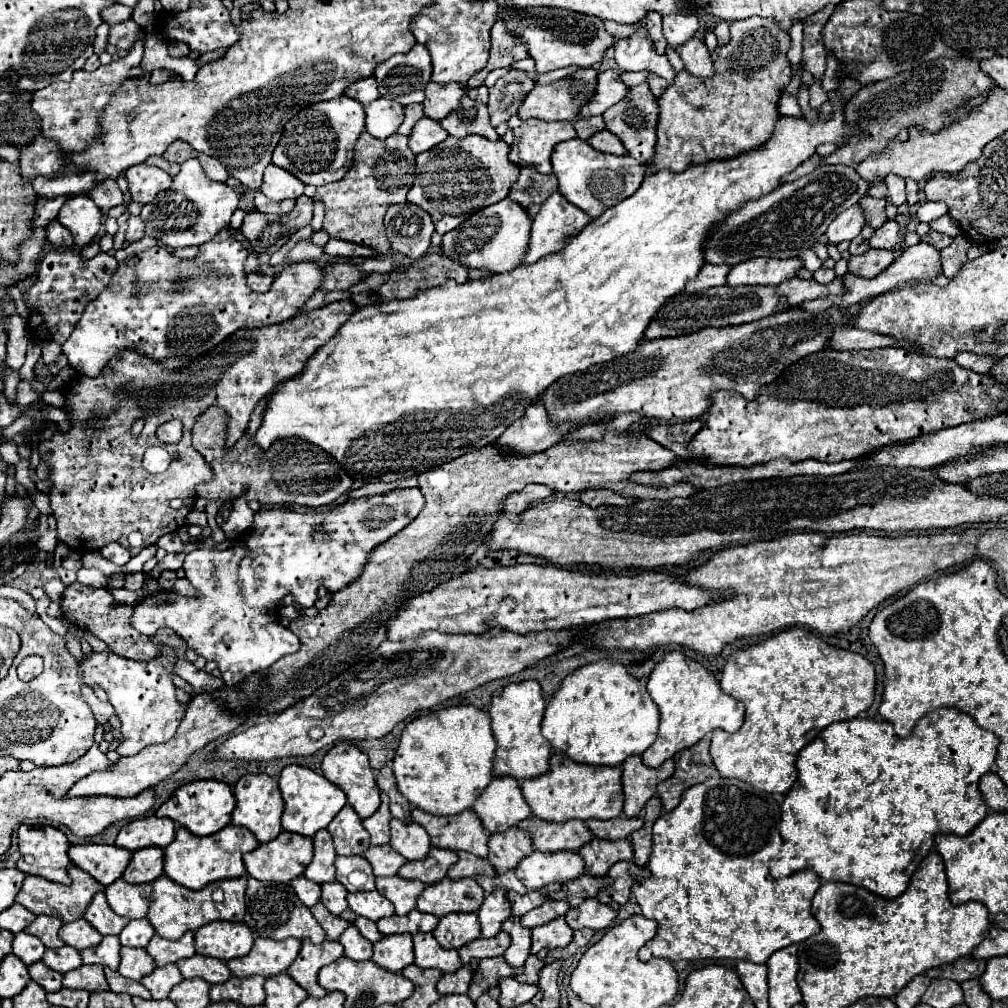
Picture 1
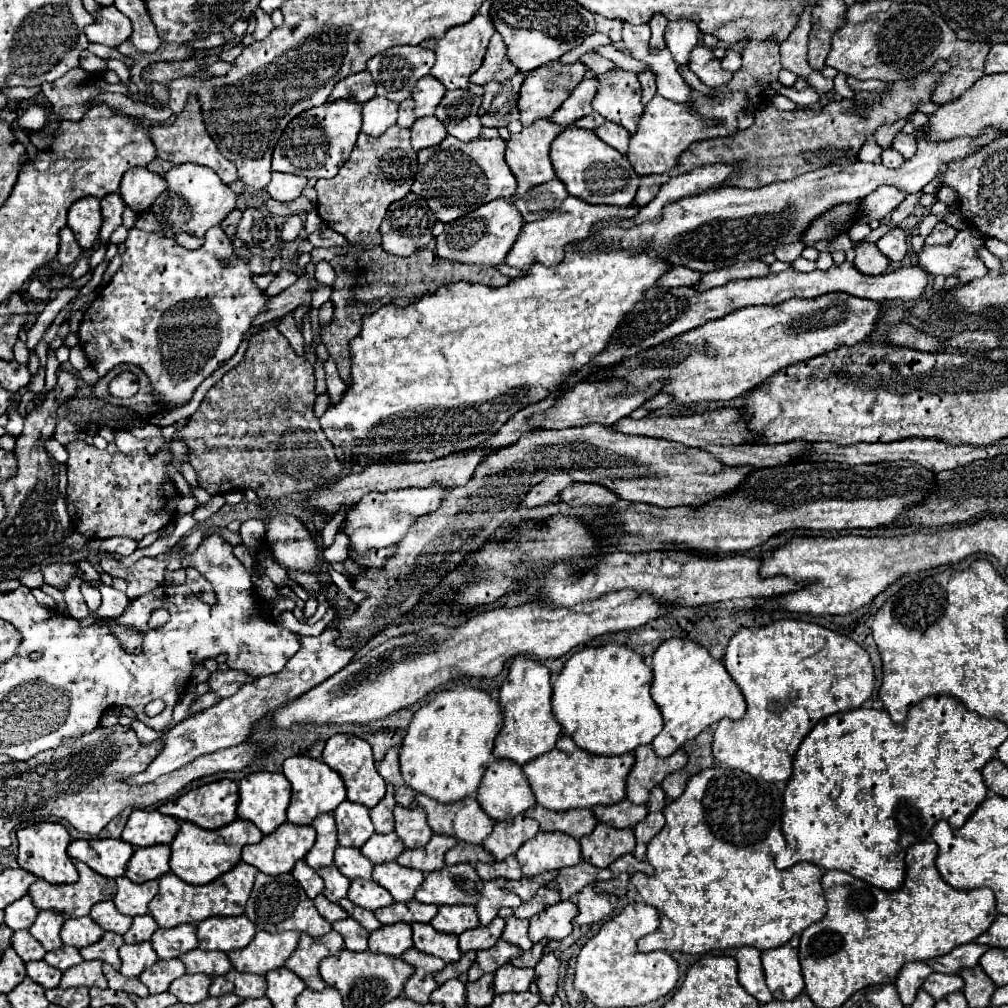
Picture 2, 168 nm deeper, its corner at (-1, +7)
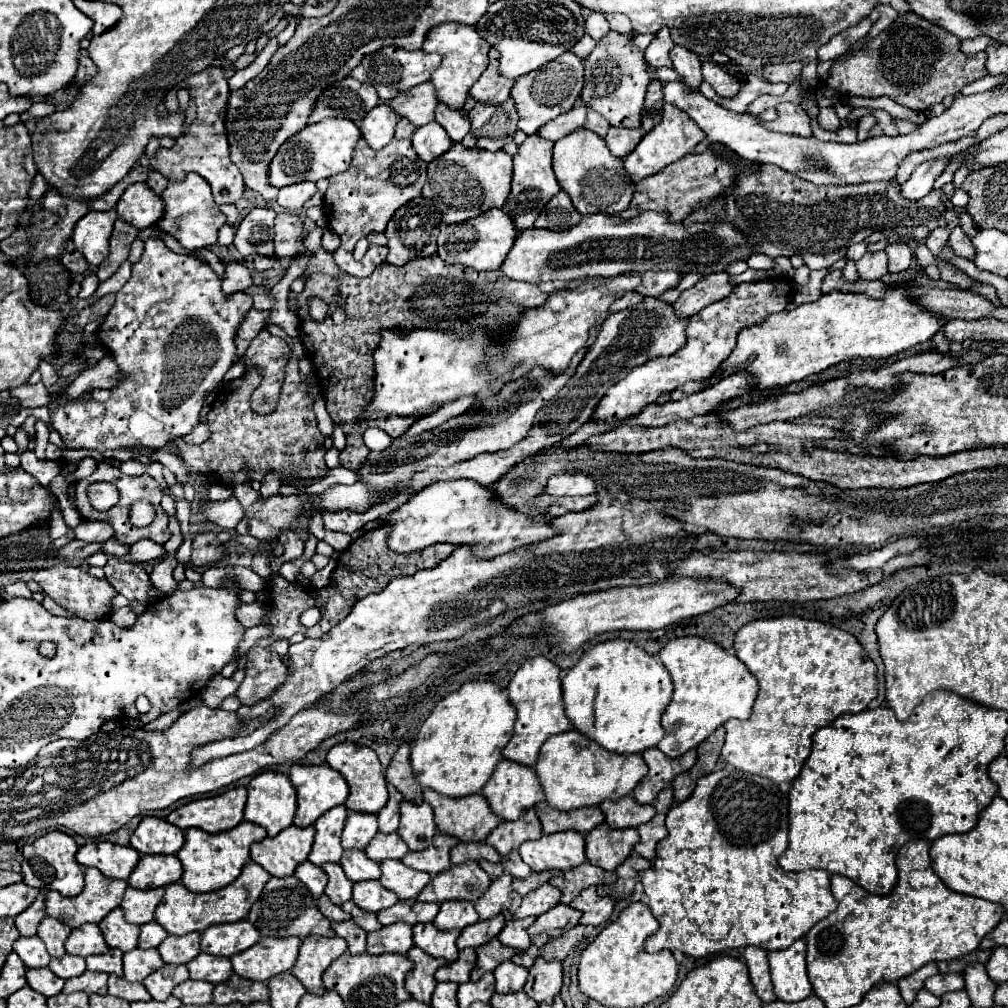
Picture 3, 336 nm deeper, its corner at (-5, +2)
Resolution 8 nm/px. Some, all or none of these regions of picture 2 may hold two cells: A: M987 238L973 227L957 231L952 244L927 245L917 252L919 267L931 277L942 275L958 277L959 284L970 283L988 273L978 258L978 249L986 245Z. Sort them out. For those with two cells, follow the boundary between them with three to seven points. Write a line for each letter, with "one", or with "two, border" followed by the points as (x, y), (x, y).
A: one

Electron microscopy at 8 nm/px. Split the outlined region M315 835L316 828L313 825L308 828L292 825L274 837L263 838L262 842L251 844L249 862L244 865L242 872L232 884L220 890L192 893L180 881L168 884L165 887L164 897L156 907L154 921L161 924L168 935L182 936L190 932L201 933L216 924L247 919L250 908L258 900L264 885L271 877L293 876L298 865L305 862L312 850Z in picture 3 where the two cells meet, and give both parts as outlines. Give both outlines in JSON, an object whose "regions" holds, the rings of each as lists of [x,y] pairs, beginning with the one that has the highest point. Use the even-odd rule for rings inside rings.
{"regions":[[[[313,825],[308,828],[289,826],[274,837],[251,844],[250,860],[262,866],[270,877],[293,876],[298,865],[308,858],[315,835]]],[[[249,860],[242,868],[238,878],[232,884],[220,888],[220,890],[192,893],[180,881],[168,884],[165,887],[164,897],[162,897],[161,902],[156,907],[154,921],[161,924],[168,932],[168,935],[182,936],[190,932],[201,933],[206,928],[216,924],[245,920],[250,912],[250,908],[258,900],[264,885],[270,878],[270,874],[262,866]]]]}

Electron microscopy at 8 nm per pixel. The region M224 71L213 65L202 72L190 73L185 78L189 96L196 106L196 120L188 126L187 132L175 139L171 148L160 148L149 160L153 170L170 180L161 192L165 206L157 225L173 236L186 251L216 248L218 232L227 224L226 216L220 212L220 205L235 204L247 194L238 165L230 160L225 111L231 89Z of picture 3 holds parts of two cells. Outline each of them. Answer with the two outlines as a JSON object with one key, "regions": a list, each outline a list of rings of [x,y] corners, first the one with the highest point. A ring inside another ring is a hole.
{"regions":[[[[213,65],[203,69],[202,72],[190,73],[185,78],[189,96],[196,106],[196,120],[188,126],[187,132],[175,139],[176,142],[171,148],[160,148],[154,156],[150,156],[149,160],[152,169],[161,172],[170,182],[184,179],[189,172],[202,176],[207,184],[210,184],[214,201],[218,205],[235,204],[247,194],[238,165],[230,160],[225,130],[225,111],[227,95],[231,89],[224,71],[217,65]]],[[[189,172],[184,179],[170,182],[166,189],[161,192],[164,201],[164,212],[157,221],[157,225],[163,232],[170,234],[182,245],[186,251],[195,248],[216,248],[218,232],[222,226],[227,224],[227,219],[220,212],[220,205],[213,198],[210,184],[202,176]]]]}

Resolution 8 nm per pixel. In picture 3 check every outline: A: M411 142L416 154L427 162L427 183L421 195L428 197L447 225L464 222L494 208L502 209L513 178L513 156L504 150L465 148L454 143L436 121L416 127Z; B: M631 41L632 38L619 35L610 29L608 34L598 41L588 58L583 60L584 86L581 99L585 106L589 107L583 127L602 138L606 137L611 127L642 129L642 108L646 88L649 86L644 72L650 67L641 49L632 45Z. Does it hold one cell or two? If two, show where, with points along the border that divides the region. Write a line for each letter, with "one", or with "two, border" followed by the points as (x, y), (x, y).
A: two, border (455, 143), (438, 157), (427, 163)
B: two, border (589, 109), (597, 111), (611, 126)

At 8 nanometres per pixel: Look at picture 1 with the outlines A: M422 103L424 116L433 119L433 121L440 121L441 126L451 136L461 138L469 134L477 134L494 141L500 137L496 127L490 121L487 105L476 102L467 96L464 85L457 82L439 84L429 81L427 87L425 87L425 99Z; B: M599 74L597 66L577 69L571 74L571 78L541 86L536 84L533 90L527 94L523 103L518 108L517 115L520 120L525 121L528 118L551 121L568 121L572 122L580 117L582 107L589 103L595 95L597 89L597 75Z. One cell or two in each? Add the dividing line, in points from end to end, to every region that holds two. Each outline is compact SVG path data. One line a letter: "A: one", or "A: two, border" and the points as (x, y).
A: two, border (465, 94), (461, 98), (460, 105), (447, 117), (439, 120)
B: one

